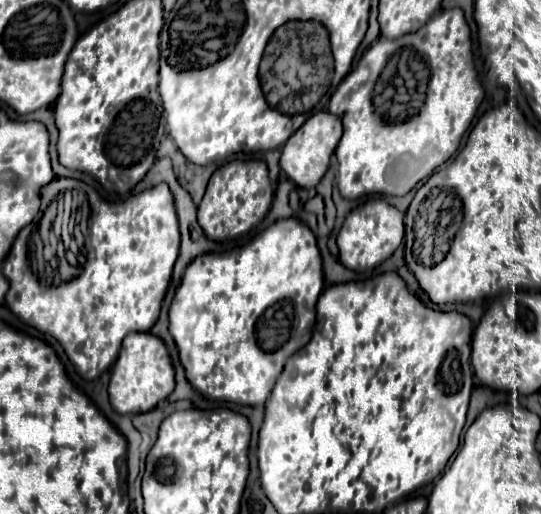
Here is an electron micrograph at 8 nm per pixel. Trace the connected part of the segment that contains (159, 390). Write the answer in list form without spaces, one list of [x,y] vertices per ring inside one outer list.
[[[130,333],[120,349],[120,355],[114,363],[108,395],[110,405],[114,411],[126,415],[126,413],[148,413],[152,411],[160,401],[168,399],[168,395],[174,391],[174,367],[168,355],[166,345],[162,339],[154,337],[152,333]]]

